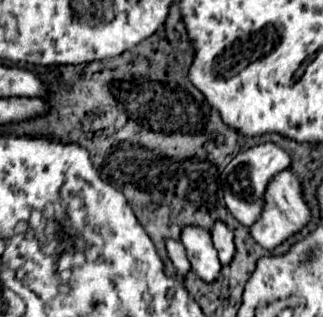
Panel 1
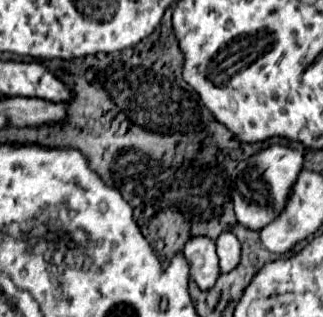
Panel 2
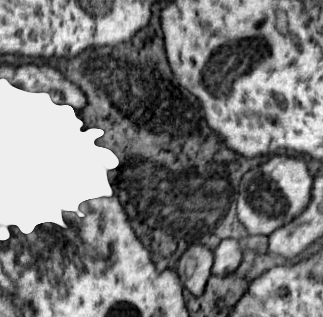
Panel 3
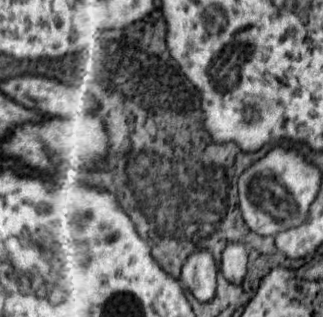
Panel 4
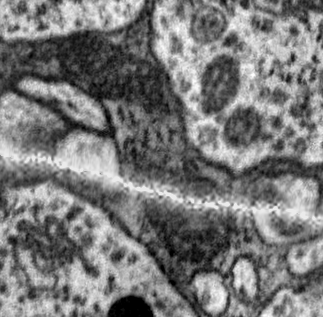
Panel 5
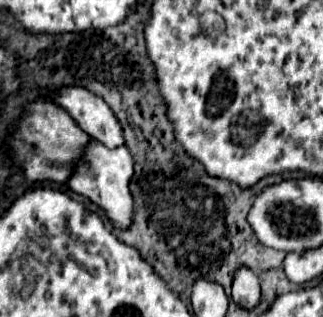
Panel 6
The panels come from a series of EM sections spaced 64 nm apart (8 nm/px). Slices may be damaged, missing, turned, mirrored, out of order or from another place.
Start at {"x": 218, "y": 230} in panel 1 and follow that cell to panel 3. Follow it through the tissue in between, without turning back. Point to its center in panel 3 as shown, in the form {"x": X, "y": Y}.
{"x": 228, "y": 255}

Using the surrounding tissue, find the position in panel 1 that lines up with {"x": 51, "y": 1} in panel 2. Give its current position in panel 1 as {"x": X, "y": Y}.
{"x": 48, "y": 6}

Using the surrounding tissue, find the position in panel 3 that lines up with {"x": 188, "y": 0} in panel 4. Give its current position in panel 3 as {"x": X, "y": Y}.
{"x": 177, "y": 7}

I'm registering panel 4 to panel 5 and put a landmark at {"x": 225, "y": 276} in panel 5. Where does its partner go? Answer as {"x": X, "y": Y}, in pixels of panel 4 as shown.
{"x": 219, "y": 270}

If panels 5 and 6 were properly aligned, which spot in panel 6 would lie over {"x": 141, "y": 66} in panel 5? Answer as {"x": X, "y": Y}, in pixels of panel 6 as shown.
{"x": 145, "y": 67}

